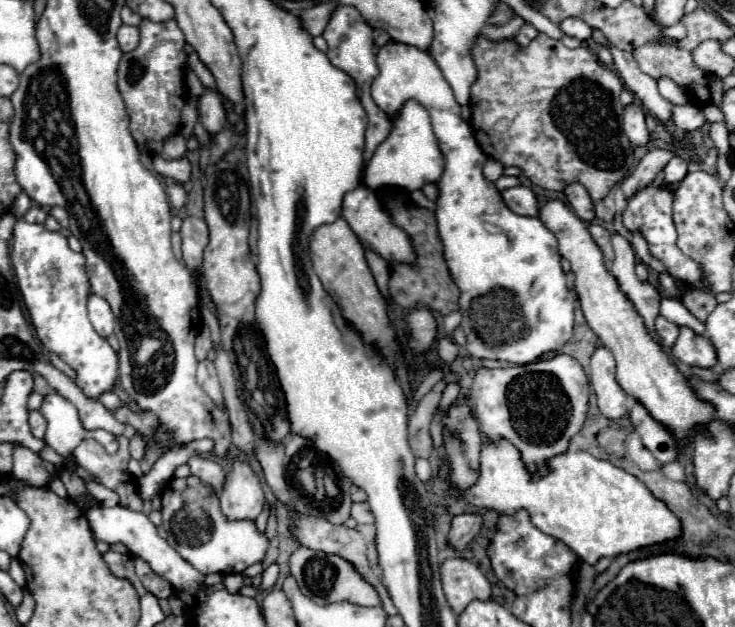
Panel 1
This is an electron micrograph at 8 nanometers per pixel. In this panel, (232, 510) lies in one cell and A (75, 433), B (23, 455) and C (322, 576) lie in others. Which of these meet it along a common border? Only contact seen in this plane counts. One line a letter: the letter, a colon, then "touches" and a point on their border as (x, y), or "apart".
A: apart
B: apart
C: apart

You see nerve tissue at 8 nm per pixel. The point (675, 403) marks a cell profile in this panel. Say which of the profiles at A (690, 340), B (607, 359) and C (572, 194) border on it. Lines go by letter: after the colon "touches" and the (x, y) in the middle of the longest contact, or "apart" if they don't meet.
A: touches (673, 358)
B: touches (615, 370)
C: touches (576, 214)

